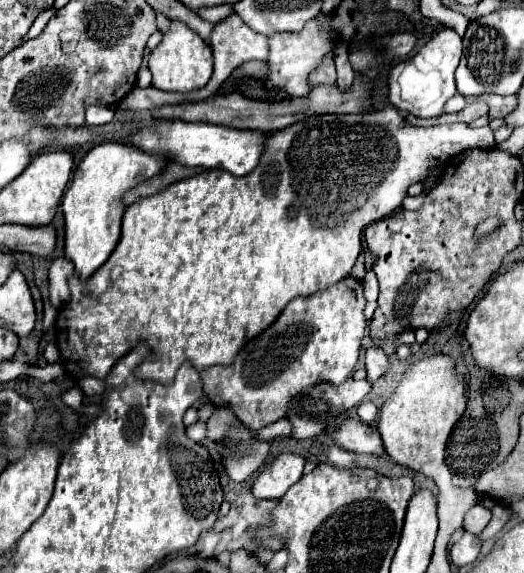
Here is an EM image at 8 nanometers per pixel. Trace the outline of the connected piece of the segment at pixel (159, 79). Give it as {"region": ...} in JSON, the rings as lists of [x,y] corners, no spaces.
{"region":[[[171,20],[169,30],[163,34],[159,46],[149,54],[149,70],[153,72],[153,86],[167,92],[191,92],[203,88],[213,74],[211,48],[187,24]]]}

